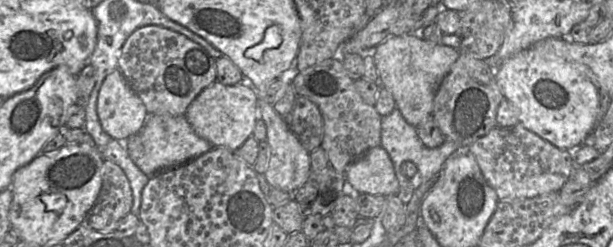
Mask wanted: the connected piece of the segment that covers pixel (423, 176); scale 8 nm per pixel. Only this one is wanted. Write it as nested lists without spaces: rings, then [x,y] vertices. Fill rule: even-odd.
[[[395,108],[389,115],[382,117],[381,119],[381,145],[389,154],[393,165],[396,177],[399,181],[399,198],[406,205],[410,202],[415,190],[423,182],[433,181],[440,174],[446,160],[456,152],[462,152],[467,148],[461,148],[455,142],[445,140],[444,143],[437,148],[426,147],[417,134],[417,129],[406,122],[400,110]],[[405,161],[413,162],[417,168],[417,173],[408,178],[402,174],[401,165]]]

